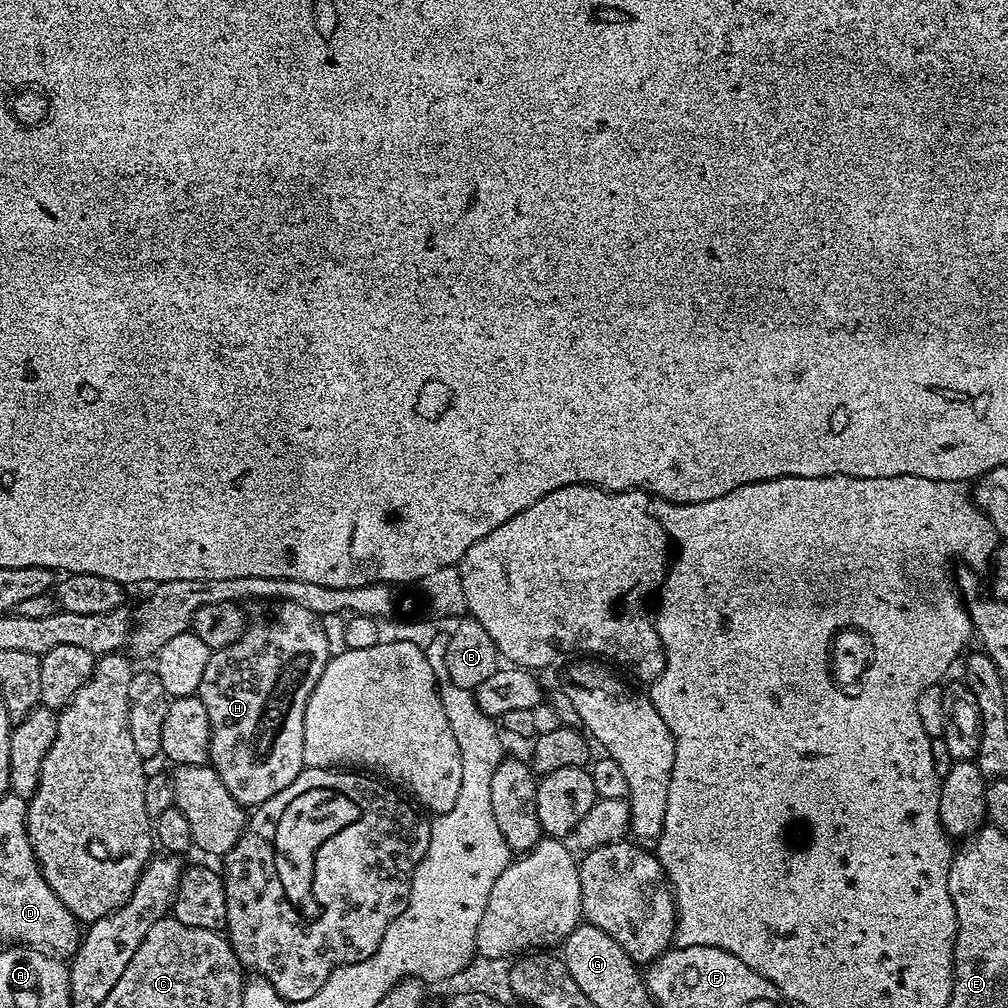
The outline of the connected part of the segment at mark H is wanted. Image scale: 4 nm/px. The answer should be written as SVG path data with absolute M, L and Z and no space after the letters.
M284 601L269 603L267 608L265 616L245 627L238 642L213 651L210 662L206 662L198 693L210 718L212 737L208 755L211 767L216 769L218 778L222 778L222 786L245 806L255 806L274 798L278 790L286 790L286 786L304 771L302 734L306 702L310 702L310 694L330 659L321 617L306 610L306 606Z

